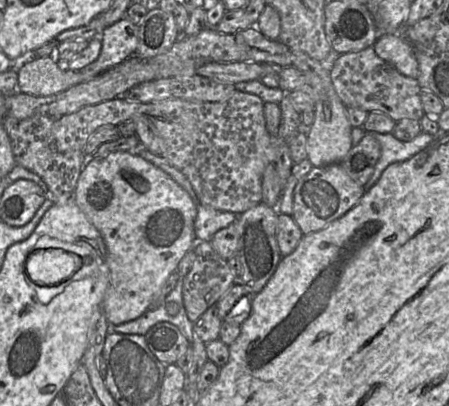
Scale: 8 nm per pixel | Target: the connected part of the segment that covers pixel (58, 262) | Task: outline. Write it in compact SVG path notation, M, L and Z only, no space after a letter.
M48 250L30 255L26 273L39 285L55 285L68 279L73 273L74 260L64 250Z

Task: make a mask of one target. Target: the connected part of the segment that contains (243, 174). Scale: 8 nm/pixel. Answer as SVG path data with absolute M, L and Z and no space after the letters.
M236 90L230 98L220 102L194 102L179 98L141 103L123 97L88 105L71 114L55 119L52 134L56 151L70 152L84 149L90 136L104 125L117 126L137 116L146 116L163 137L165 146L162 157L179 170L190 182L198 202L216 210L229 211L241 215L247 209L262 202L262 176L267 165L275 163L277 151L283 145L290 145L299 132L308 133L309 127L301 120L301 114L295 109L289 93L280 102L281 121L278 132L271 135L266 128L264 115L265 102L257 95Z

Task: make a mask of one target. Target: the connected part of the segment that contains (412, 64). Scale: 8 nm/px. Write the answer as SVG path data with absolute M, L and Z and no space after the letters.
M399 33L380 34L373 45L375 53L402 75L416 78L418 62L408 40Z

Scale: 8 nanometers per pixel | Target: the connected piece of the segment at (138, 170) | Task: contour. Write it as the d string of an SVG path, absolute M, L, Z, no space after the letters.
M128 151L114 152L102 159L92 157L87 158L77 179L77 184L74 190L74 201L93 226L99 231L107 249L107 264L109 266L110 279L102 301L102 308L108 324L116 326L135 320L149 309L154 299L159 295L169 276L176 271L179 262L186 252L188 250L193 250L196 244L194 231L194 222L197 216L196 202L189 193L177 184L167 173L141 156Z

